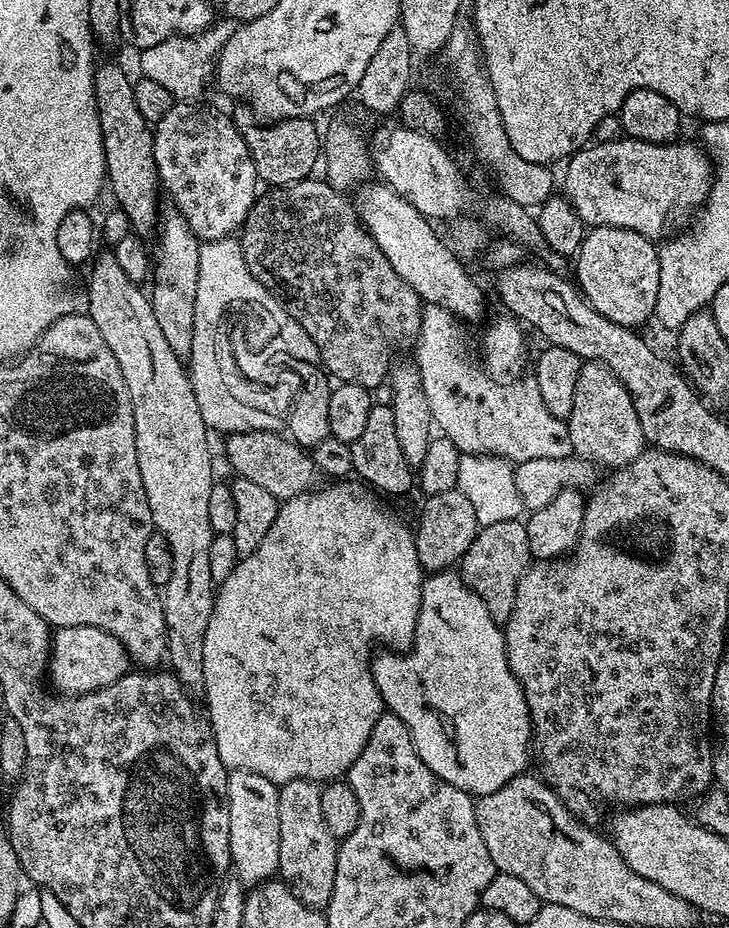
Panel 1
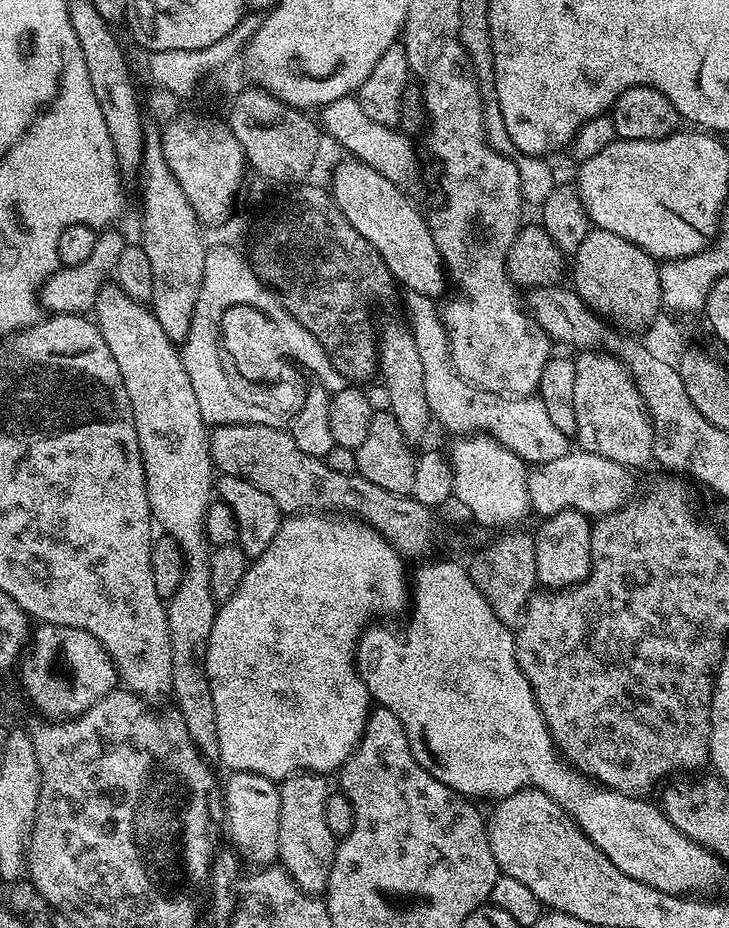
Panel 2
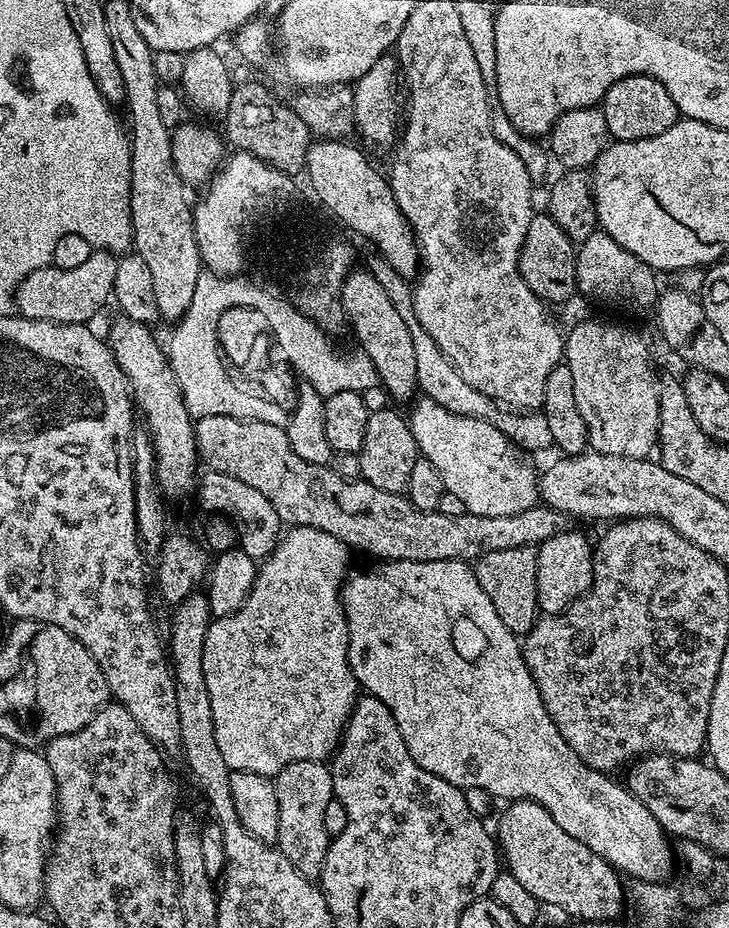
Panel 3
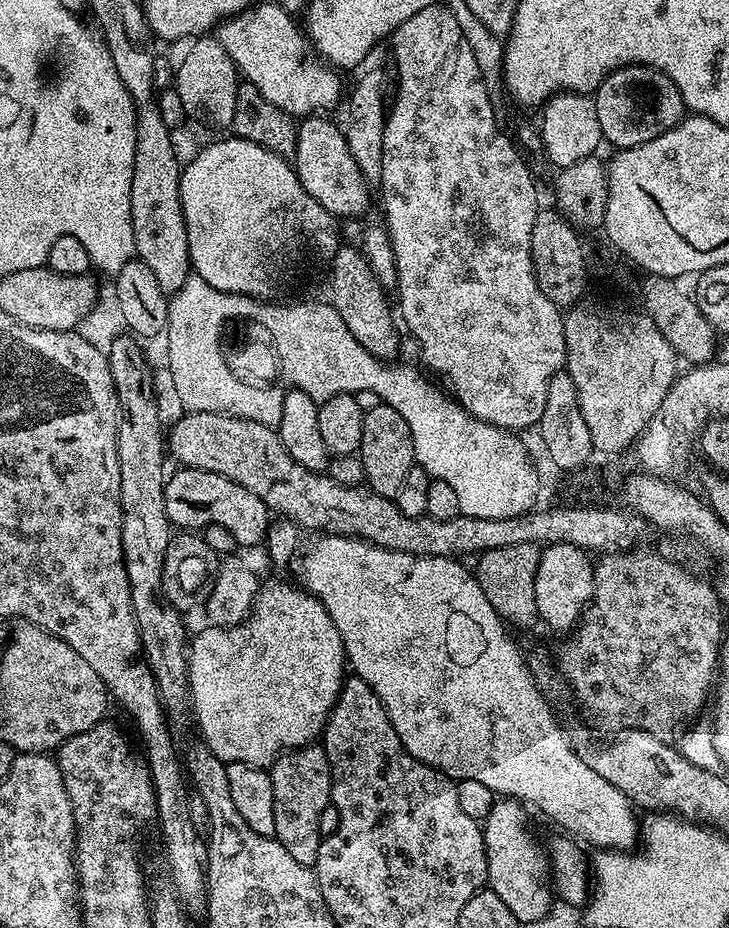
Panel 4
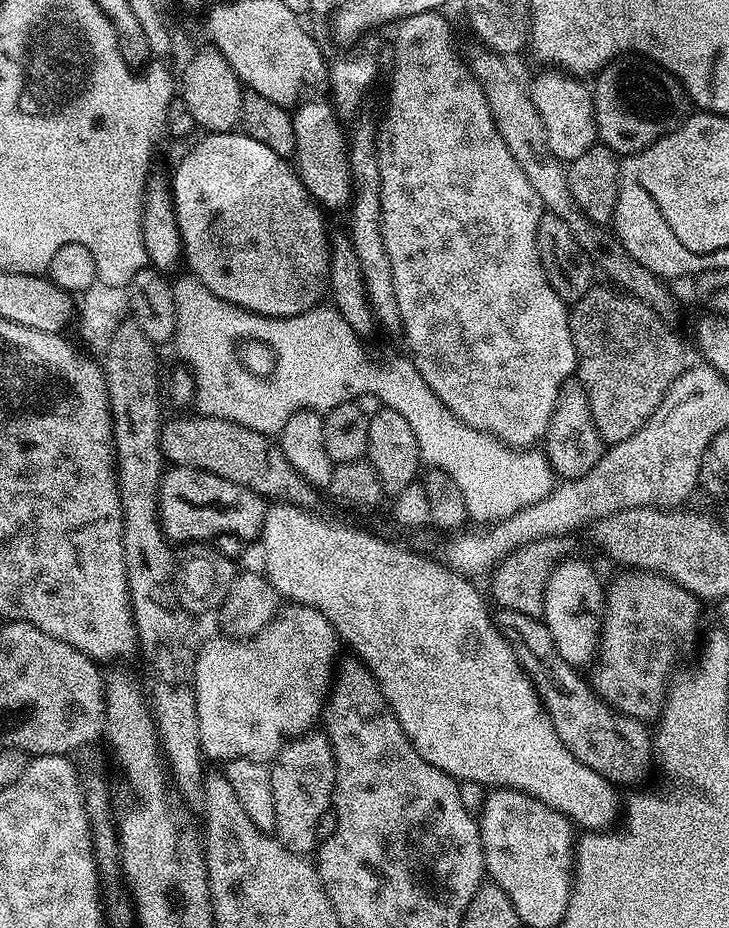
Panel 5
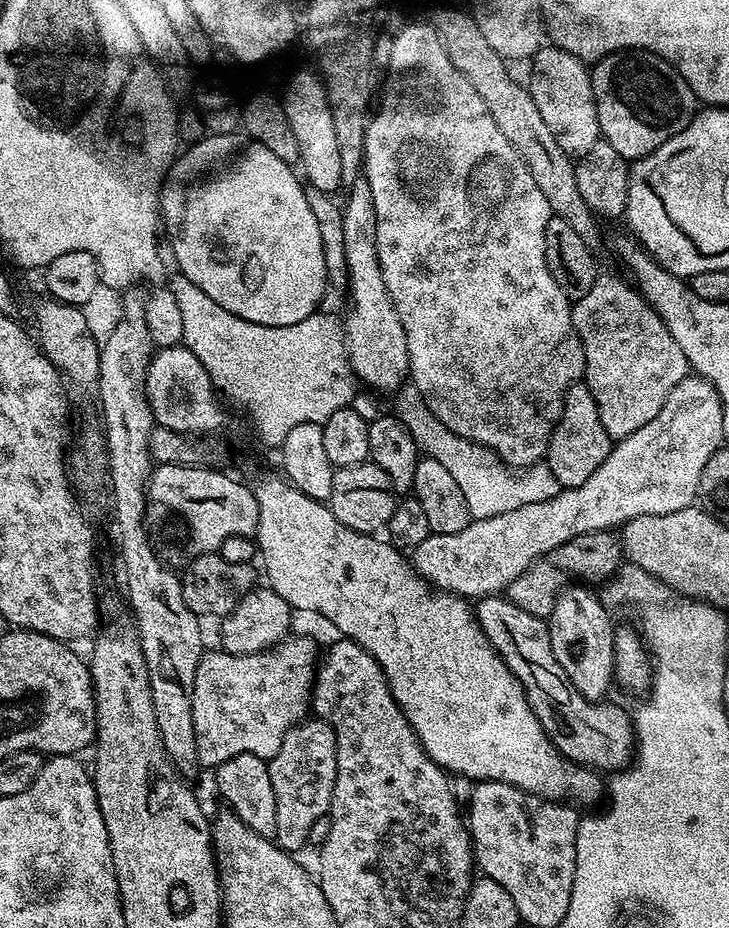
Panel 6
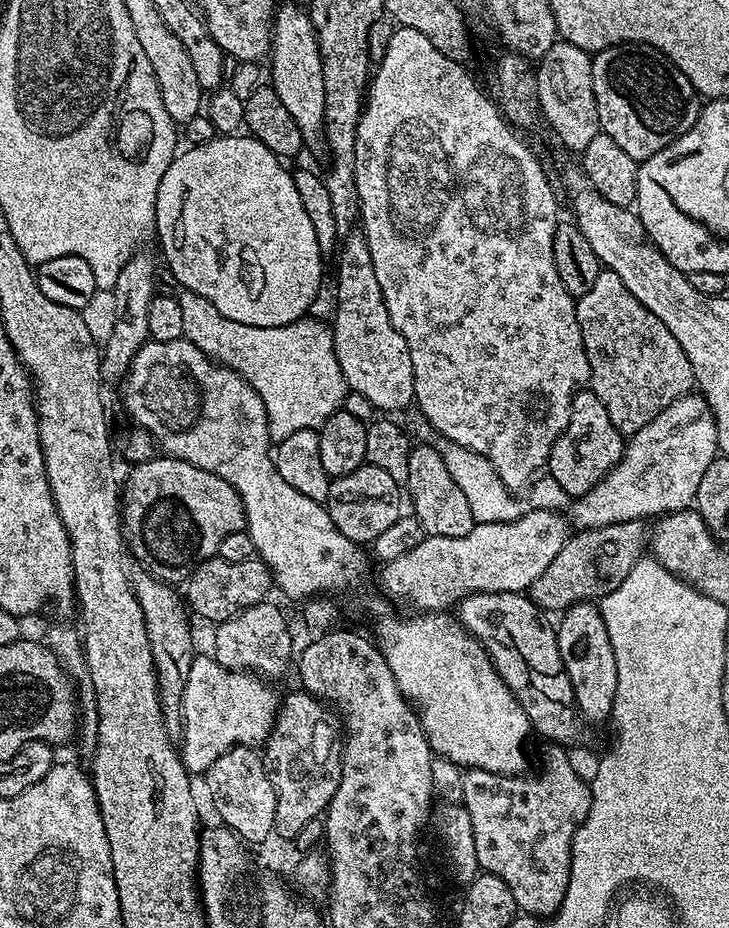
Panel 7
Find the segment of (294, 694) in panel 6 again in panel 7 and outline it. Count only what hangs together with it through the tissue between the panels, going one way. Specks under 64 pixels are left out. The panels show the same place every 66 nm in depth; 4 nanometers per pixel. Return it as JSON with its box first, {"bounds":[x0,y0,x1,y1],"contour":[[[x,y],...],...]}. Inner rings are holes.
{"bounds":[178,655,282,774],"contour":[[[197,655],[186,678],[180,721],[184,729],[178,741],[180,761],[189,774],[207,773],[210,766],[231,748],[256,748],[267,741],[282,696],[271,688],[267,679],[251,672],[233,672],[223,668],[211,655]]]}

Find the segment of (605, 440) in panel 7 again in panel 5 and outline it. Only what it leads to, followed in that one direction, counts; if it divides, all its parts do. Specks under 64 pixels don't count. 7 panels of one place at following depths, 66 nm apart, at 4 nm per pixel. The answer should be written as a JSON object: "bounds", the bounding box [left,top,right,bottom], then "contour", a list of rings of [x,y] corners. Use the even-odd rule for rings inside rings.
{"bounds":[542,378,606,480],"contour":[[[575,378],[562,382],[558,390],[558,400],[554,402],[554,414],[550,414],[548,429],[542,441],[544,457],[550,462],[553,473],[560,480],[582,478],[598,463],[606,451],[603,438],[594,426],[594,414],[590,414],[590,398]]]}

